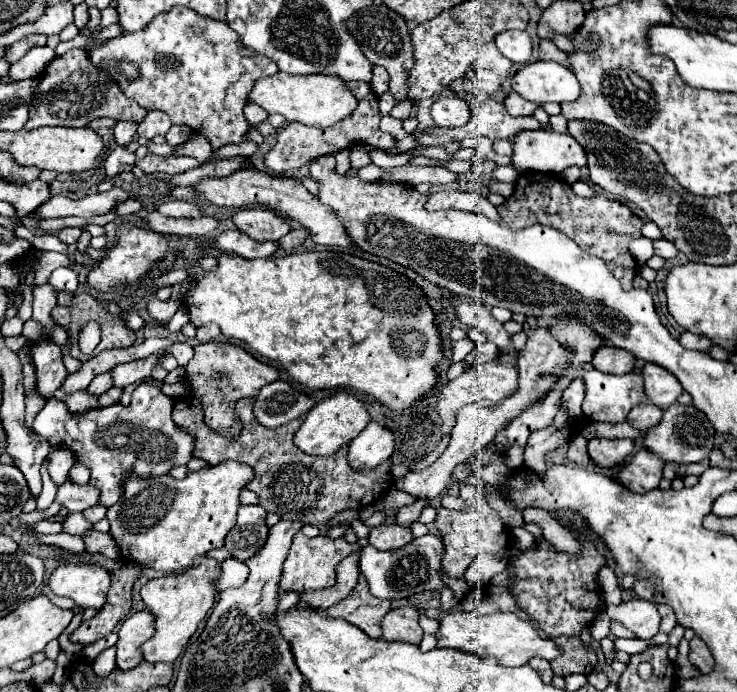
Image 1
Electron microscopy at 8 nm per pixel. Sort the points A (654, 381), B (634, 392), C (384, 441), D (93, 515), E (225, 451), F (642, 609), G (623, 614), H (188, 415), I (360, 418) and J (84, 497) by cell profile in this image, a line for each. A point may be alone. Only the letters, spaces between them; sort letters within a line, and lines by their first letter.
A
B
C
D
E H
F G
I
J

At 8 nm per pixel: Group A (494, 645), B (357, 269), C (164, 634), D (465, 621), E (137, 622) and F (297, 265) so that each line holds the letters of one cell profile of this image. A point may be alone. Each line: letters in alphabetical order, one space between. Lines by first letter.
A D
B F
C
E

